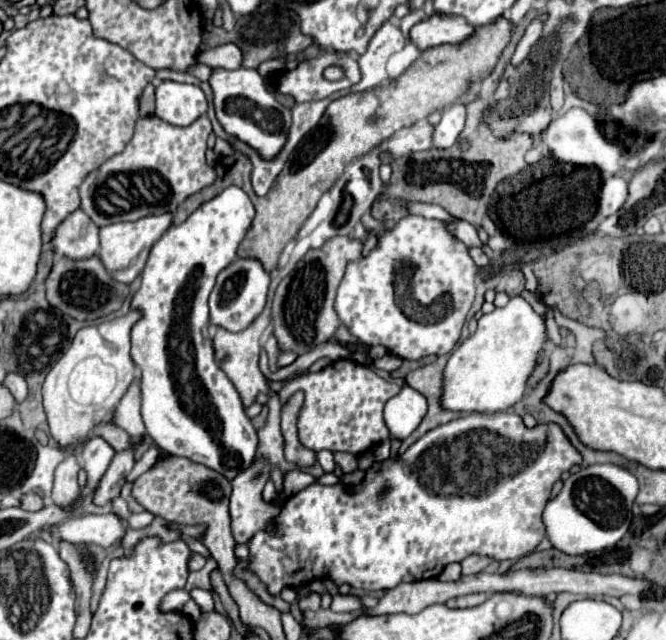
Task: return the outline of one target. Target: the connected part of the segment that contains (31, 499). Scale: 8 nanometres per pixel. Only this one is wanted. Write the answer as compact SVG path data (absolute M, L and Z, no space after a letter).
M26 493L22 497L22 503L20 503L20 507L26 509L26 511L38 511L42 505L44 505L42 503L42 497L38 497L36 493Z

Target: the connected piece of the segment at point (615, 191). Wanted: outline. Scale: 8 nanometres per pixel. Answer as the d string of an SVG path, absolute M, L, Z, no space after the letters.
M604 180L599 197L598 212L604 217L617 213L627 197L628 186L616 186L616 180Z

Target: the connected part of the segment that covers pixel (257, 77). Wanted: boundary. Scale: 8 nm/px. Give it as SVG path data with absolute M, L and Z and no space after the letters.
M238 67L234 71L214 69L210 87L214 91L216 119L224 131L250 145L260 155L260 159L272 161L286 145L286 137L292 127L292 111L278 103L274 93L266 89L264 77L258 71L246 67Z

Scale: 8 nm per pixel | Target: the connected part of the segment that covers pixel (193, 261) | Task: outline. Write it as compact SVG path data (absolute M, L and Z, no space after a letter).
M226 187L202 203L182 225L170 227L152 247L142 271L140 289L130 303L132 311L140 311L140 319L132 327L132 359L142 371L142 419L146 433L170 455L202 463L226 479L236 477L252 463L258 437L246 417L236 387L214 359L214 349L208 339L208 295L216 285L218 273L234 261L236 249L250 229L252 219L254 205L240 187Z

